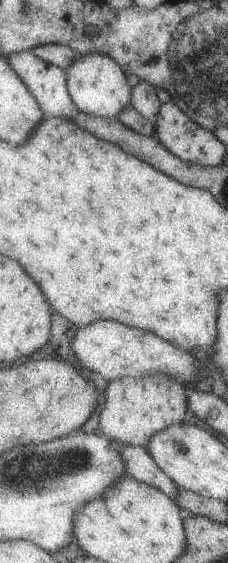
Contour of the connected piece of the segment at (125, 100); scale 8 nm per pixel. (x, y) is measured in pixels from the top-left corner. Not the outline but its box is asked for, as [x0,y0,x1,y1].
[67,53,132,118]

